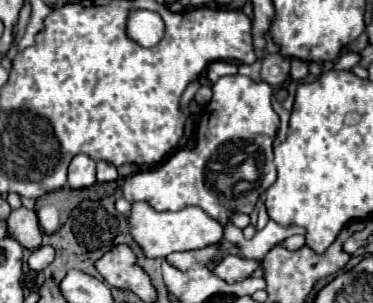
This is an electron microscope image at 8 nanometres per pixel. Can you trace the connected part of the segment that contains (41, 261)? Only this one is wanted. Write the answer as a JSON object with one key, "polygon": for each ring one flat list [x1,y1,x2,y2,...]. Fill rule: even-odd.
{"polygon":[[39,247,39,249,35,249,31,253,27,263,29,263,29,267,33,271,41,271,41,269,45,269,53,261,53,257,55,257,55,251,51,247]]}

